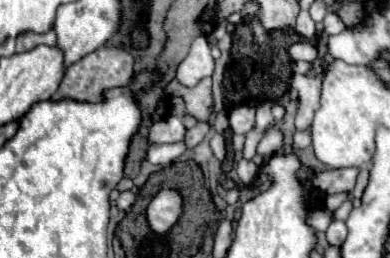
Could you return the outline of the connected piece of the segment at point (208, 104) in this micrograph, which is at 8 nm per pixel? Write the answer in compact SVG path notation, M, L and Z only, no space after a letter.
M205 77L193 89L181 87L179 93L185 99L187 113L197 117L199 121L207 121L213 113L213 93L211 93L211 77Z

